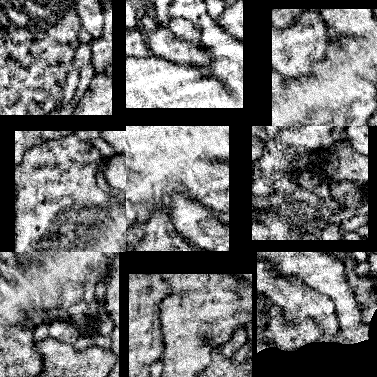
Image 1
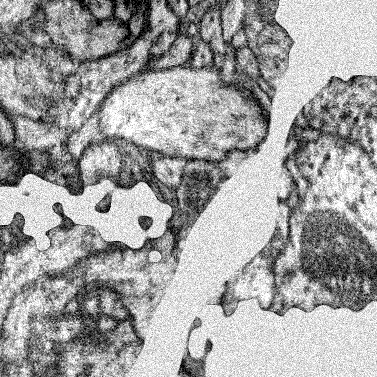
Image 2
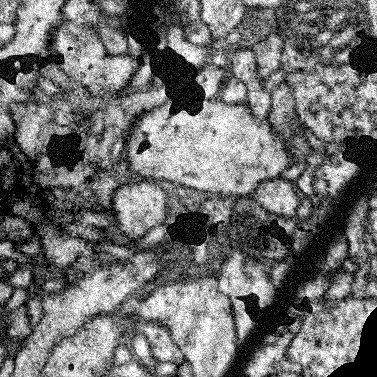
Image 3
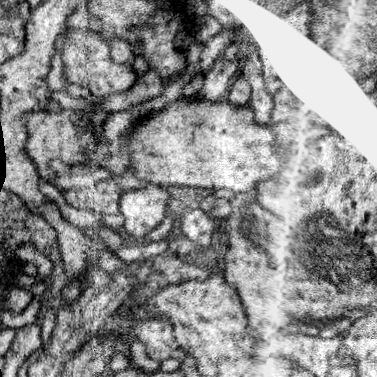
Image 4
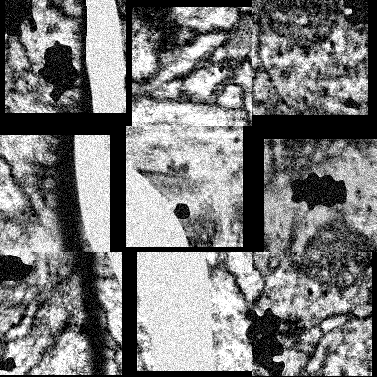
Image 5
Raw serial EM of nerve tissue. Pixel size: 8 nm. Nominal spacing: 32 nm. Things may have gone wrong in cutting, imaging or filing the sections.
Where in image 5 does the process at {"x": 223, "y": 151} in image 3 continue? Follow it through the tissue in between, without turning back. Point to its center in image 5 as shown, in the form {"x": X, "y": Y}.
{"x": 146, "y": 132}

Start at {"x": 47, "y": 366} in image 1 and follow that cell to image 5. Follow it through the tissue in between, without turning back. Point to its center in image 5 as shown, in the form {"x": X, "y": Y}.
{"x": 289, "y": 365}

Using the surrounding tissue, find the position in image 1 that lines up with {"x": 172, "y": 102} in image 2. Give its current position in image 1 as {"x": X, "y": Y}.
{"x": 162, "y": 95}

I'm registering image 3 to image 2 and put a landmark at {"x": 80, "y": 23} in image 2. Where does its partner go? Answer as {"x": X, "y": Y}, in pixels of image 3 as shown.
{"x": 96, "y": 60}

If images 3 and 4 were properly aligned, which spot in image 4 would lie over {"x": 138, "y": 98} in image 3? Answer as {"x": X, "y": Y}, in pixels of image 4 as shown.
{"x": 145, "y": 105}

